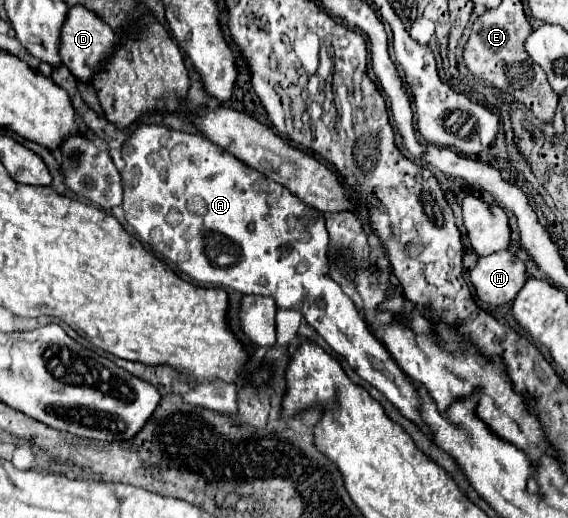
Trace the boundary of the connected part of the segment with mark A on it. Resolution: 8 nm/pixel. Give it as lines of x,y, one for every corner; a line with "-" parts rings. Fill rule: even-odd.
141,125
123,147
123,211
129,225
153,251
165,255
183,273
199,283
229,287
241,293
273,297
281,309
297,309
325,343
347,359
351,369
369,385
379,389
403,417
415,423
429,439
431,429
421,419
421,399
415,385
397,367
387,349
373,339
355,303
329,279
327,243
323,213
301,203
291,191
273,179
251,169
229,151
217,147
201,135
187,135
161,125

